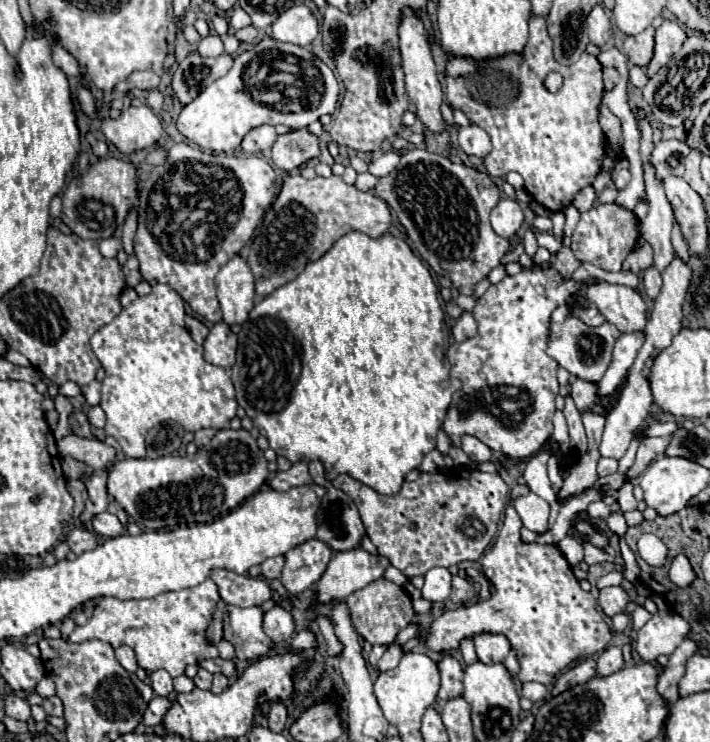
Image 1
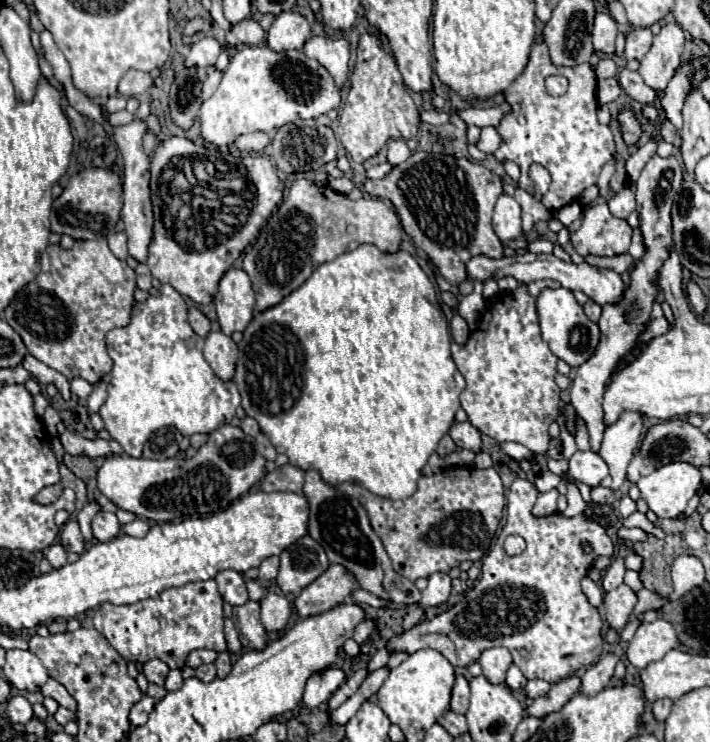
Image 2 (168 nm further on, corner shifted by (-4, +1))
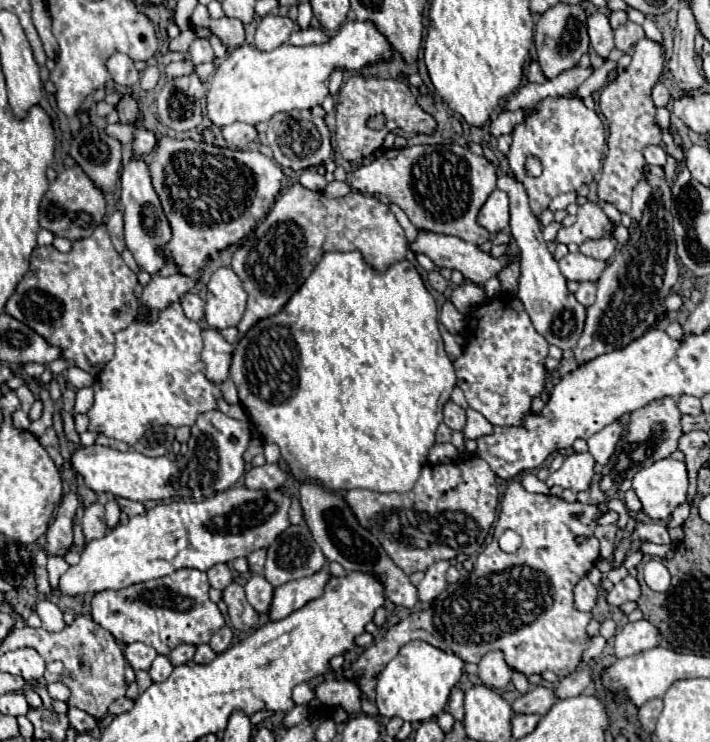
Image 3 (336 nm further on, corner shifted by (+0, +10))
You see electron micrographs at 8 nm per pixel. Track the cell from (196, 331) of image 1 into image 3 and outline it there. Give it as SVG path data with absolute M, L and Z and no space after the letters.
M186 293L186 295L180 299L180 303L182 303L182 309L184 309L184 313L186 313L188 319L200 321L200 319L204 317L204 307L206 307L206 303L204 303L198 295Z

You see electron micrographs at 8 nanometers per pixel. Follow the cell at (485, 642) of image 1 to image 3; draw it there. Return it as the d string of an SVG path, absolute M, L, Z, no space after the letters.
M490 651L482 657L482 661L478 663L480 671L480 679L484 685L492 687L492 689L502 689L510 683L512 679L512 669L506 665L504 657L502 657L502 651Z

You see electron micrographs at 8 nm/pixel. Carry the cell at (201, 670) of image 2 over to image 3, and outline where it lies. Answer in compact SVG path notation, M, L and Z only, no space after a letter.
M198 645L196 655L194 655L194 663L198 663L198 665L208 665L214 657L216 657L216 653L210 649L210 645Z

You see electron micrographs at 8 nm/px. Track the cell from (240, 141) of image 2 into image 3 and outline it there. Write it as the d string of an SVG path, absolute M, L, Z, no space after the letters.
M232 123L228 127L222 127L222 135L228 145L244 149L248 143L252 143L256 139L258 131L256 131L256 127L246 125L246 123Z

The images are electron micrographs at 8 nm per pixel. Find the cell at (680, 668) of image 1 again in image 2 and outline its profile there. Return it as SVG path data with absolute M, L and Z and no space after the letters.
M664 698L664 700L658 700L658 702L652 706L652 714L654 714L654 718L656 718L658 722L662 722L662 720L668 718L670 708L672 708L672 700Z

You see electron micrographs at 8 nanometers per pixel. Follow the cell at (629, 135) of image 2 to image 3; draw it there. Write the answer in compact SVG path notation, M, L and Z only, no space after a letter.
M644 37L634 45L634 55L630 67L608 83L600 91L600 111L608 119L608 155L604 159L602 179L598 183L598 197L618 207L620 213L630 211L632 187L642 179L642 167L646 165L642 149L644 145L660 145L660 127L656 125L656 107L648 95L652 85L660 79L666 67L664 45Z

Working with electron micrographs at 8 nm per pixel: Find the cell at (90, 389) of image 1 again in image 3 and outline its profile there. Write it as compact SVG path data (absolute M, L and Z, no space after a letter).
M84 387L84 389L76 391L76 407L74 407L76 413L88 413L92 403L94 403L94 389L92 387Z

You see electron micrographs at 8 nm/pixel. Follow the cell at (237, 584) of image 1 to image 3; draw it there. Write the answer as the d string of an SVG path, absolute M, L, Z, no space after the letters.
M222 563L222 565L214 565L214 567L208 569L206 573L208 573L208 581L210 581L210 585L212 585L214 589L218 589L218 591L224 591L226 585L230 585L230 583L234 581L234 577L232 577L232 569L230 569L226 563Z

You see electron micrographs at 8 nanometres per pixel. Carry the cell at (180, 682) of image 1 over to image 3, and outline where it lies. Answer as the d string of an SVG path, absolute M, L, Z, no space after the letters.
M158 655L156 659L154 659L154 663L152 663L152 667L150 667L150 677L152 677L152 681L166 681L168 677L170 677L170 673L172 673L172 669L174 669L174 665L170 663L170 659L166 657L166 655Z

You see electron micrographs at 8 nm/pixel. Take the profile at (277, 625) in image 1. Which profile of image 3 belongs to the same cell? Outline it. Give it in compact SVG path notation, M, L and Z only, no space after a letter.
M252 575L248 577L246 583L246 599L248 603L262 615L266 615L270 611L272 605L272 595L274 595L274 587L266 581L266 577L262 575Z

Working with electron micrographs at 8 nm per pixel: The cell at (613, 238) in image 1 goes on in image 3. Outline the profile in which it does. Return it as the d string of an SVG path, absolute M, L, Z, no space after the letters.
M586 201L580 205L576 213L576 223L572 227L562 227L558 231L556 241L558 243L576 243L582 245L586 239L602 239L612 235L616 229L616 223L606 217L606 213L592 201Z

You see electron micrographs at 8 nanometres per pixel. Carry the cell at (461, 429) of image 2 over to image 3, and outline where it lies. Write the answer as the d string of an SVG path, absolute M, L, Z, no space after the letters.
M448 401L444 407L444 423L452 429L452 431L462 431L466 425L466 411L462 407L458 407L456 403Z

